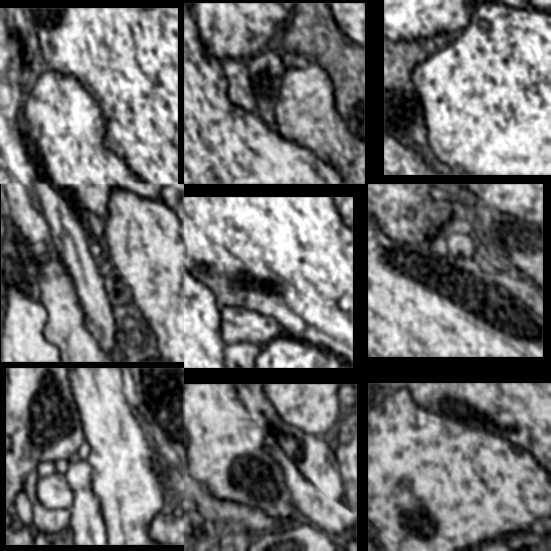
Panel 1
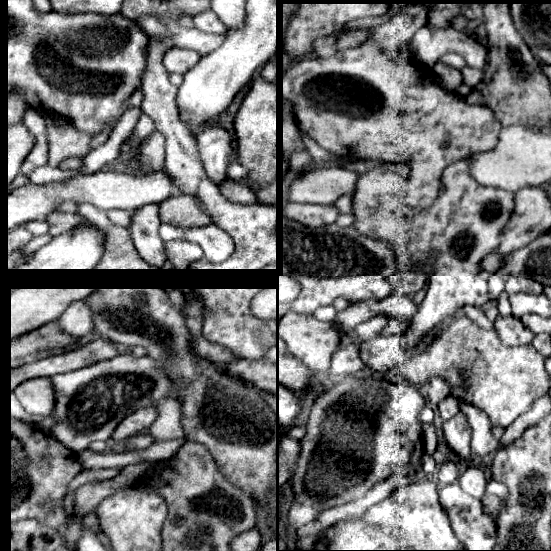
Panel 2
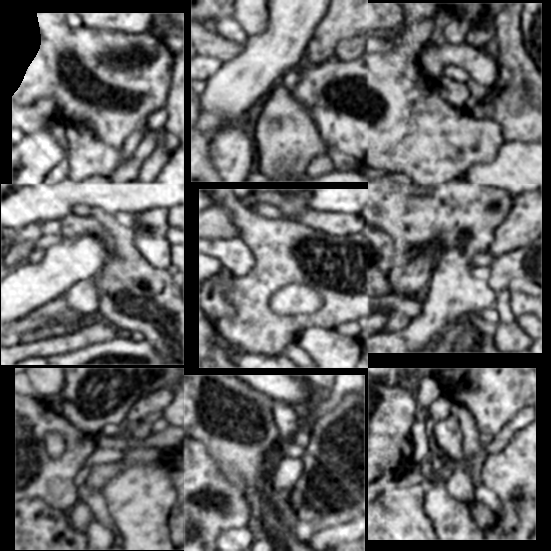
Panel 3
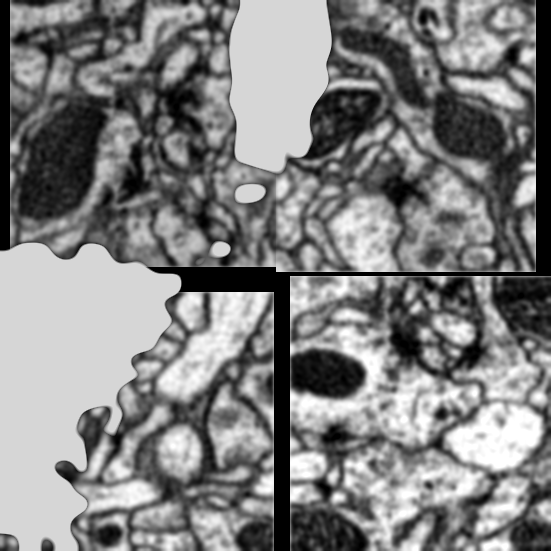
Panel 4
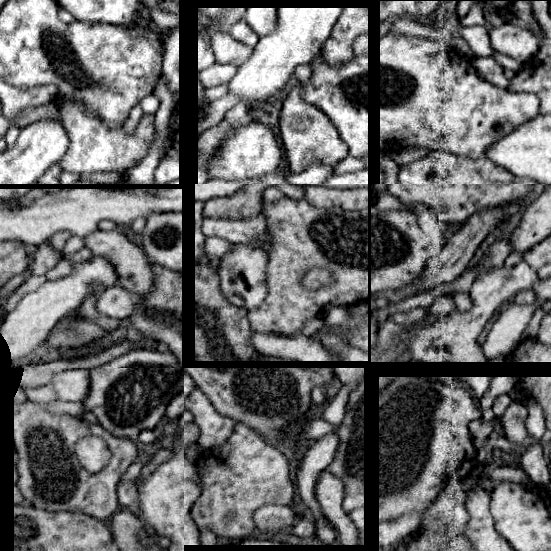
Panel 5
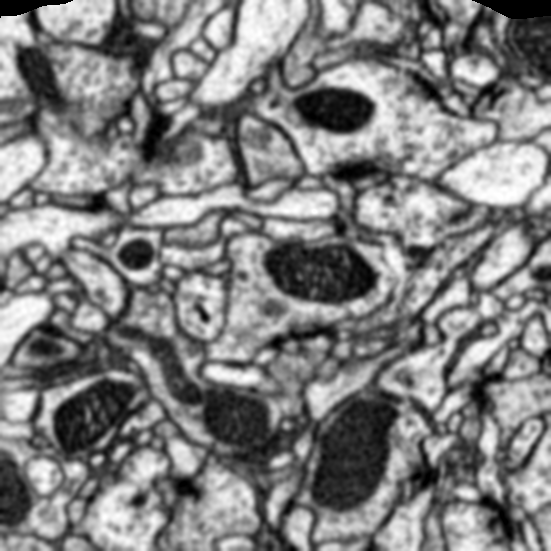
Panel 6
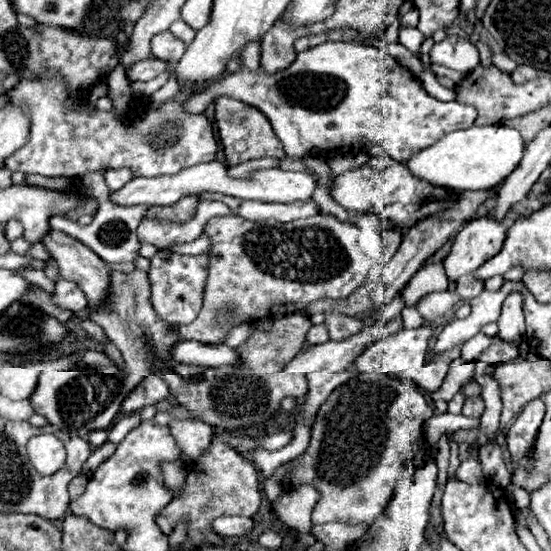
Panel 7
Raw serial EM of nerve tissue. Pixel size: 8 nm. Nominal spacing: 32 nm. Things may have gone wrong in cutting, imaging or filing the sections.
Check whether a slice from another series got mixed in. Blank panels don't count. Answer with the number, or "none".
1

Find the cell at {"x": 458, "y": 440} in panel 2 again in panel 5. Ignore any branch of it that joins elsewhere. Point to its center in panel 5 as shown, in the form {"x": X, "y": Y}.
{"x": 514, "y": 421}

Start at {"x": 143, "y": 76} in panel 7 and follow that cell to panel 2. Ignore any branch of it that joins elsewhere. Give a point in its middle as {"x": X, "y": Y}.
{"x": 178, "y": 60}

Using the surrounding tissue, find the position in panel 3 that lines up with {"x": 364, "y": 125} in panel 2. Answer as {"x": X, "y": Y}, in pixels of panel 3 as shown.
{"x": 369, "y": 134}

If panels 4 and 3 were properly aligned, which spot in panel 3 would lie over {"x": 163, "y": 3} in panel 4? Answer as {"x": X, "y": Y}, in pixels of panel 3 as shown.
{"x": 452, "y": 282}

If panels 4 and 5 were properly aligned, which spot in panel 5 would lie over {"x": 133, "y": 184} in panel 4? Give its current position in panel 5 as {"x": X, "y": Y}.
{"x": 471, "y": 463}

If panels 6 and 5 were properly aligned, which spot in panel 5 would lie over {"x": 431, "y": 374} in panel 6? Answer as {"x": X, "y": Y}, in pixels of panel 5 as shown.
{"x": 467, "y": 342}

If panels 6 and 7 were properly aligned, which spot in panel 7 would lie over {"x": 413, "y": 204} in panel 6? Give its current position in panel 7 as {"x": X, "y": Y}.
{"x": 391, "y": 186}

